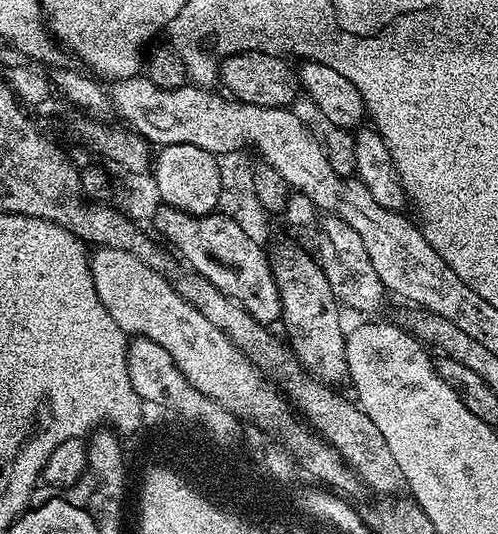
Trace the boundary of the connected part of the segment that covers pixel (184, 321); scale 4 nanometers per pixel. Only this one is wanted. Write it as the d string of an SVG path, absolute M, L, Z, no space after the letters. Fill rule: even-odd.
M98 247L90 255L89 261L93 288L97 288L97 296L101 304L105 304L105 312L109 312L113 320L117 320L122 333L156 341L165 348L166 352L169 352L169 355L173 356L173 360L187 378L188 386L215 399L218 405L227 405L238 416L244 416L246 419L252 417L255 421L269 426L280 437L278 439L289 450L291 456L297 459L298 465L304 471L307 469L316 478L314 480L316 483L335 492L345 492L343 490L351 490L355 484L357 485L356 473L348 466L342 455L326 439L320 437L311 426L300 421L296 411L289 405L288 399L264 377L262 371L235 346L233 340L221 328L217 328L212 321L207 320L193 304L187 303L162 273L143 264L137 256L122 251L121 248Z

